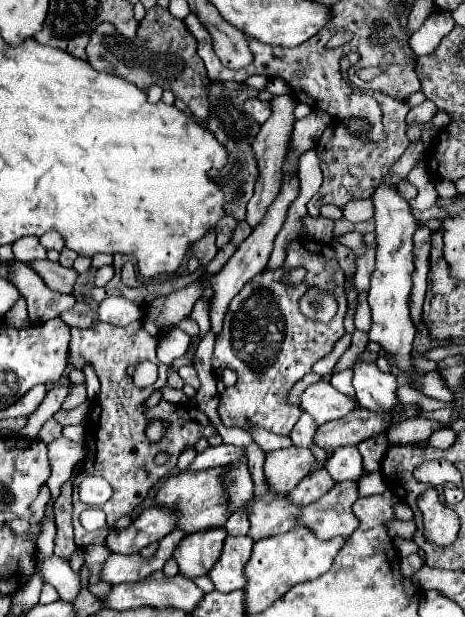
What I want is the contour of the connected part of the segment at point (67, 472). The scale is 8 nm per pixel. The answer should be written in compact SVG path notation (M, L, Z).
M65 437L51 441L47 447L49 447L49 461L51 461L51 479L47 485L51 489L53 499L57 499L61 485L71 477L75 465L85 457L85 447Z

